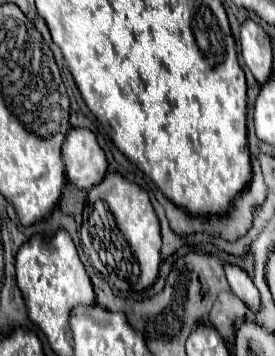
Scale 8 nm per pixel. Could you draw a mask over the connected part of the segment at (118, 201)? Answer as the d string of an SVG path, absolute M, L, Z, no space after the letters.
M108 174L108 176L104 176L104 180L96 188L100 192L100 198L106 200L110 212L116 218L116 224L118 224L120 232L124 234L124 238L128 240L130 248L136 254L136 260L140 264L140 276L138 276L136 288L142 290L142 288L152 286L154 280L156 280L156 276L158 276L158 268L160 268L160 244L162 242L160 242L160 224L158 224L156 212L154 212L154 208L150 204L148 194L140 186L128 182L120 174Z

